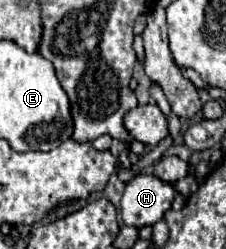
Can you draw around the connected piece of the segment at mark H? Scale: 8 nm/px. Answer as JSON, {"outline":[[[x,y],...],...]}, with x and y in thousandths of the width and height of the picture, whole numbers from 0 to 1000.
{"outline":[[[602,703],[540,783],[531,855],[549,904],[637,912],[681,904],[726,871],[770,807],[779,759],[681,703]]]}

